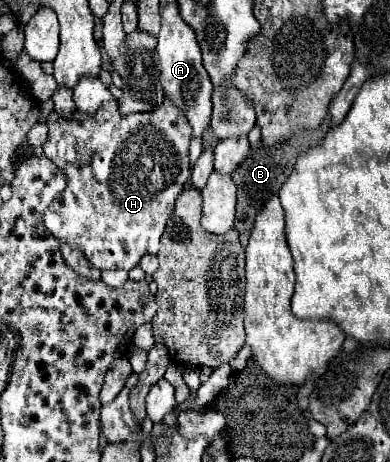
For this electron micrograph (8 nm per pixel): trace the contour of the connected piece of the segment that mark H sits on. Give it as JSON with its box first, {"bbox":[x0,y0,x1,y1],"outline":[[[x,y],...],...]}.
{"bbox":[44,97,192,269],"outline":[[[166,97],[164,103],[154,109],[154,111],[148,111],[148,113],[130,113],[126,117],[120,115],[116,103],[104,103],[94,115],[86,115],[86,113],[80,113],[80,111],[74,111],[72,117],[62,117],[62,115],[56,115],[56,111],[50,113],[50,117],[46,119],[46,125],[48,125],[48,141],[44,143],[44,155],[48,159],[52,159],[60,169],[62,173],[66,175],[66,189],[62,191],[62,201],[54,201],[48,209],[46,209],[46,215],[44,215],[44,225],[46,229],[58,239],[58,241],[66,241],[66,243],[74,243],[78,245],[84,253],[86,253],[86,259],[98,267],[98,269],[132,269],[138,265],[138,261],[146,255],[146,253],[158,253],[158,245],[160,245],[160,237],[166,229],[166,221],[170,219],[170,215],[174,213],[174,203],[176,203],[176,197],[178,193],[184,189],[186,181],[190,179],[190,163],[188,163],[188,143],[190,143],[190,137],[192,137],[192,127],[190,123],[186,121],[186,117],[182,115],[182,111],[178,107],[174,107],[174,103]]]}

